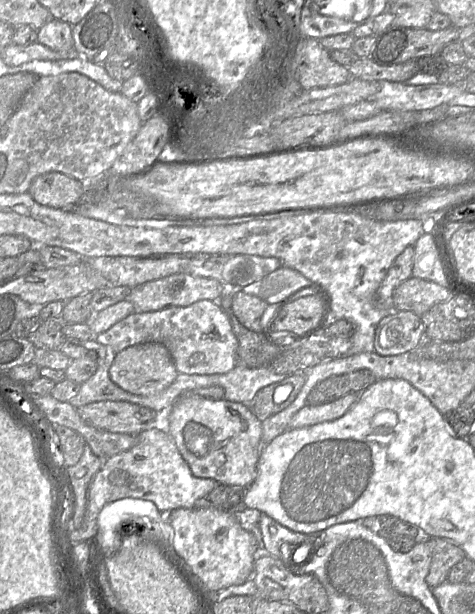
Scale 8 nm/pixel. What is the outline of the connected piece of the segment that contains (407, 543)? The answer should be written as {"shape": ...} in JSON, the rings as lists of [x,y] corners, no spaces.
{"shape":[[[396,520],[377,534],[383,537],[394,551],[400,553],[407,553],[416,543],[428,542],[430,539],[423,529],[403,520]]]}

